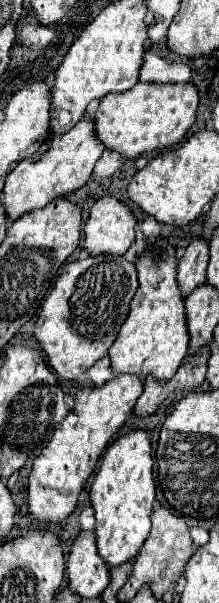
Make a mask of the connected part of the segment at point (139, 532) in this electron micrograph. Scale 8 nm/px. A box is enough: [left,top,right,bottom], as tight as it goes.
[90,429,154,567]

